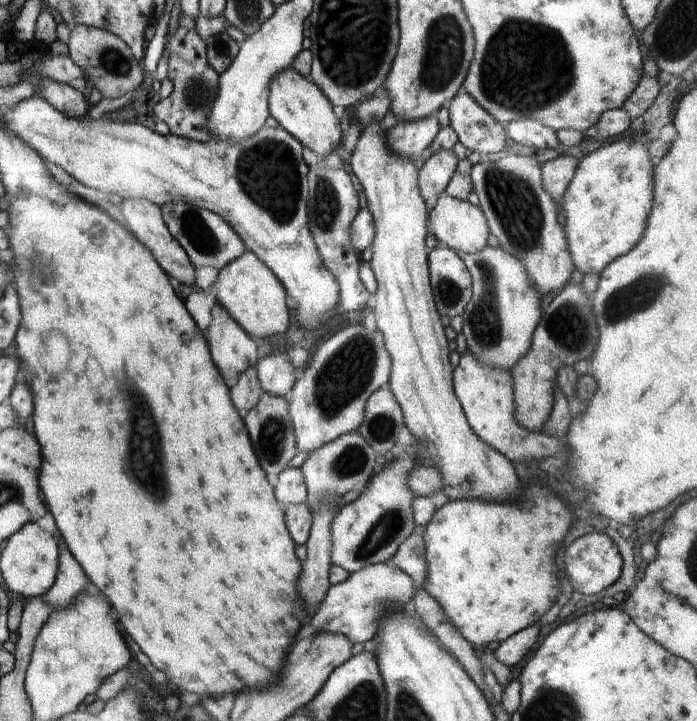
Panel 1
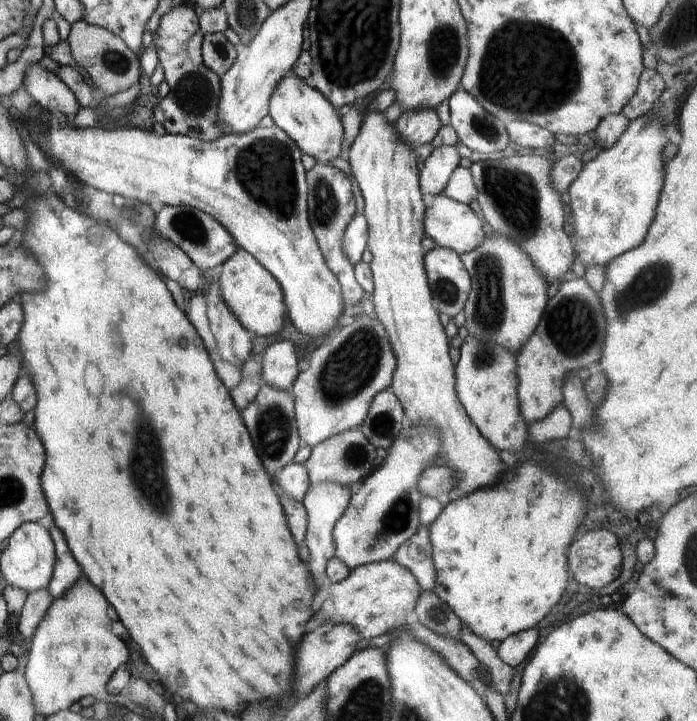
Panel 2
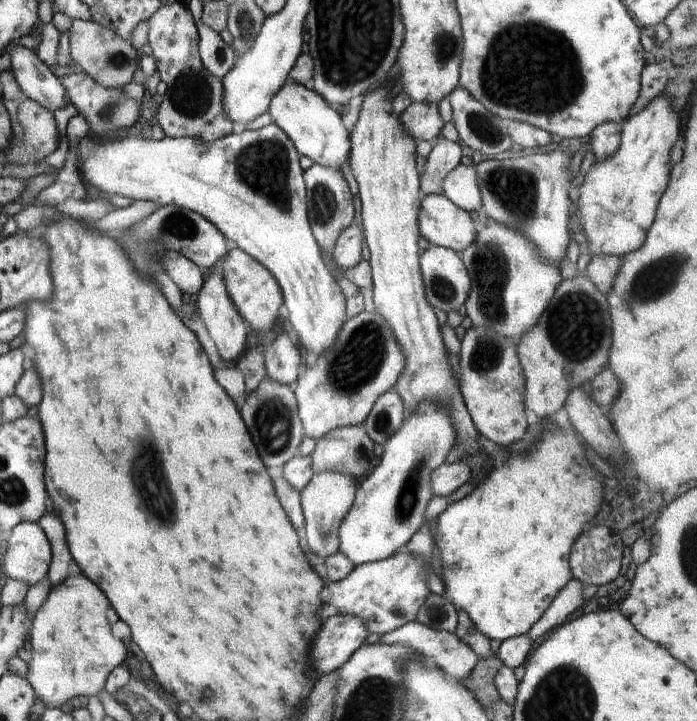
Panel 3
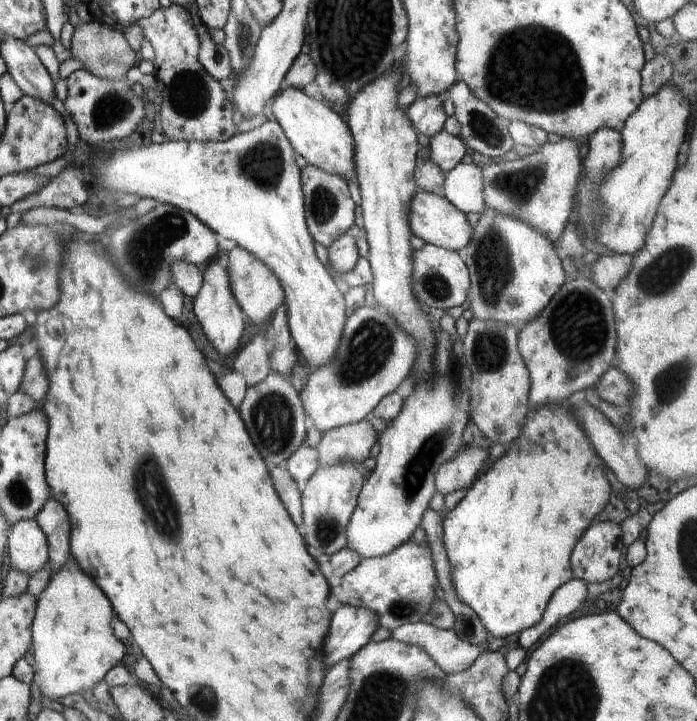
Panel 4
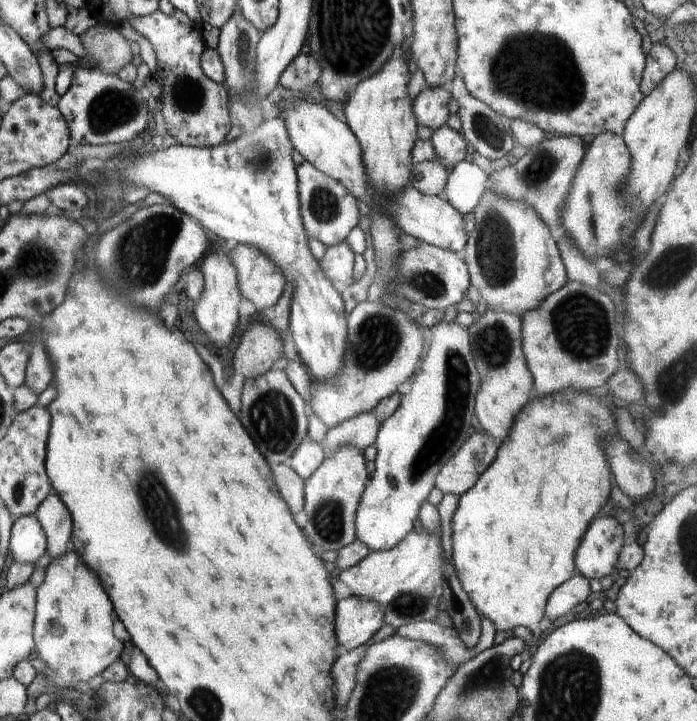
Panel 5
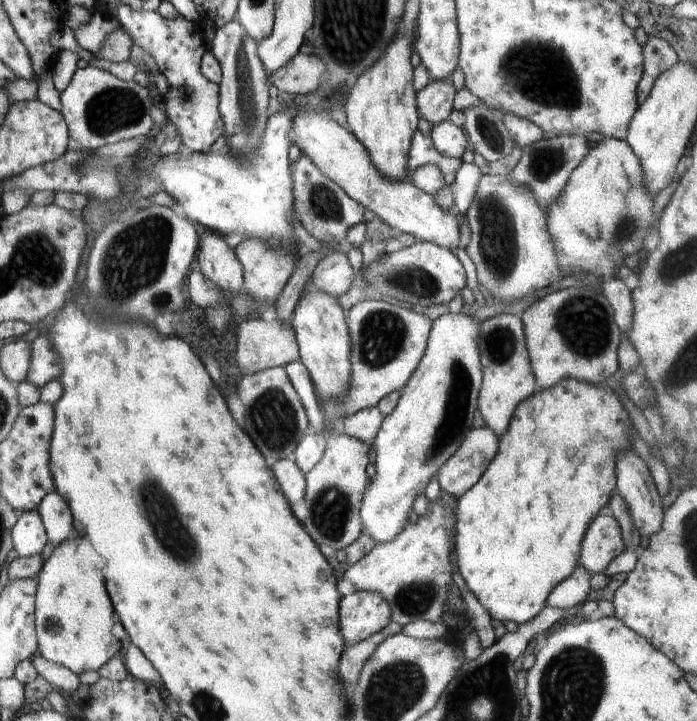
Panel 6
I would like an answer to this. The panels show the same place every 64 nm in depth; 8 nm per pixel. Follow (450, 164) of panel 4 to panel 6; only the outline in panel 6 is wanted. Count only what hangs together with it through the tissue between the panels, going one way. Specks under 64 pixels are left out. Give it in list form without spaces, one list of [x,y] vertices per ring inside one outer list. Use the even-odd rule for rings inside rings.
[[[448,119],[435,124],[430,134],[434,148],[450,158],[460,159],[468,146],[464,130]]]

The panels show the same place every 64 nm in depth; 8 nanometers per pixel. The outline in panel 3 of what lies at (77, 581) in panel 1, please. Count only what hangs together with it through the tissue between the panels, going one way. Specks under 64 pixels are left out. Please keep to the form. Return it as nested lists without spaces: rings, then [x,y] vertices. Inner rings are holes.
[[[49,507],[48,511],[39,522],[44,530],[44,534],[52,546],[52,562],[49,567],[48,580],[51,588],[58,586],[60,582],[64,582],[64,578],[70,574],[74,568],[74,560],[72,559],[68,542],[66,540],[66,529],[62,520],[56,516],[56,513]]]

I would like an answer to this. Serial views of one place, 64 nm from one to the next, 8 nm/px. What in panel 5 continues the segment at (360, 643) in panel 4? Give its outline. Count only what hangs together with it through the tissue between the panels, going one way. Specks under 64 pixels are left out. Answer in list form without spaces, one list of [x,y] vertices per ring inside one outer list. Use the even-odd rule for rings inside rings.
[[[350,595],[337,602],[335,635],[342,650],[352,650],[370,640],[385,624],[383,608],[375,601]]]

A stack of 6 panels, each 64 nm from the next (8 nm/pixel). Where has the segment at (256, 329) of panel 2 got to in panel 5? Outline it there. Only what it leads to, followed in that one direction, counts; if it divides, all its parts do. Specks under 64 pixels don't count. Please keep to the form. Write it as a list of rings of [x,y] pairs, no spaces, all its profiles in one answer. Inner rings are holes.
[[[238,244],[228,256],[236,268],[241,298],[250,301],[256,312],[276,306],[288,287],[280,268],[276,268],[276,264],[272,264],[258,248],[254,250],[244,244]]]

